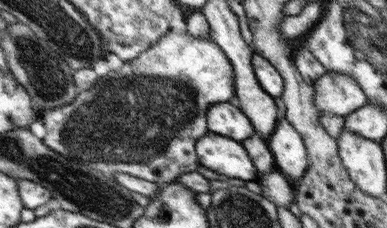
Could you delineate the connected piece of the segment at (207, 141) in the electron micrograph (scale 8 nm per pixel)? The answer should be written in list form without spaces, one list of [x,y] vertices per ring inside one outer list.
[[[208,132],[197,142],[197,154],[203,167],[227,178],[255,181],[258,176],[245,146],[227,135]]]

